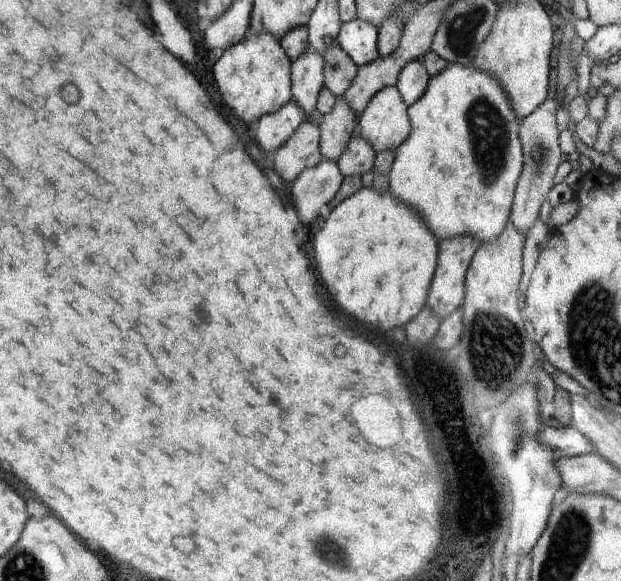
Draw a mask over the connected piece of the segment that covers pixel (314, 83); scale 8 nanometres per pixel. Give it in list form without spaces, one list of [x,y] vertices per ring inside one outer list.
[[[313,49],[304,52],[290,68],[292,100],[304,112],[305,120],[311,120],[316,111],[320,90],[324,87],[324,58]]]

